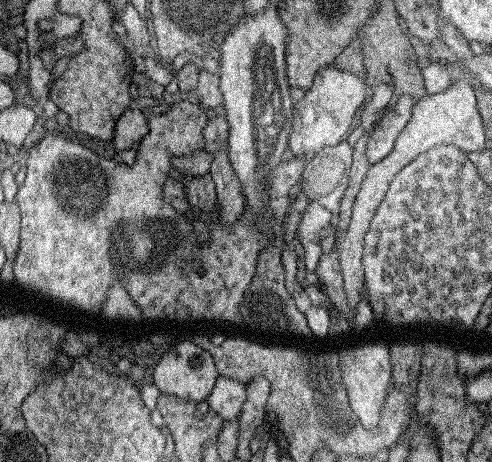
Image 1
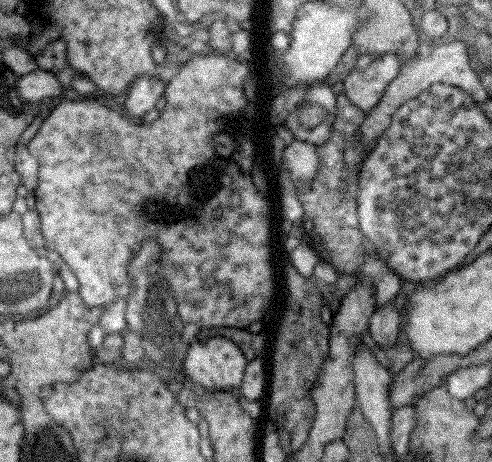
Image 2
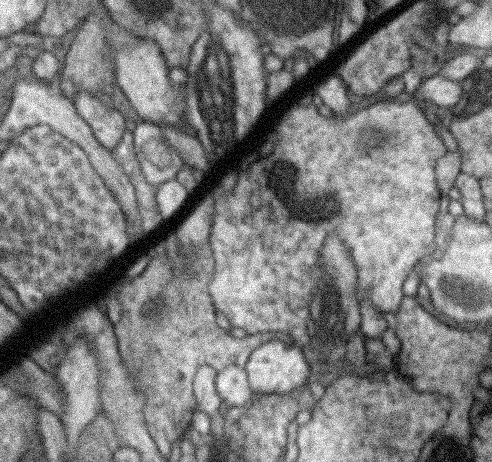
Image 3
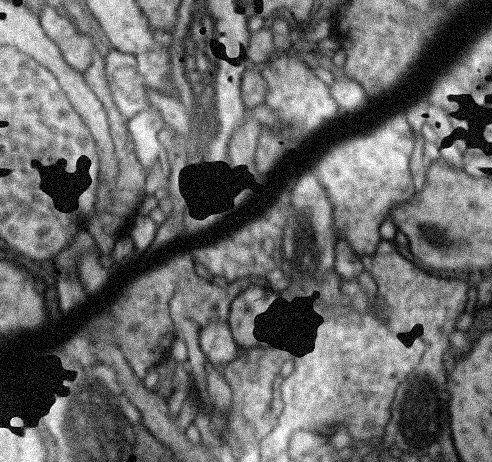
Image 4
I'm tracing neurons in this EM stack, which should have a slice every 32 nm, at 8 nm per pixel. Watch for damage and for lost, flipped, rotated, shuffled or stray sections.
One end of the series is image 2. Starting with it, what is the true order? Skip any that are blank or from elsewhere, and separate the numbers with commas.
2, 3, 4, 1

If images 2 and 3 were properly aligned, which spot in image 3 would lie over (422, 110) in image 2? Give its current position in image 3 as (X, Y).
(59, 150)

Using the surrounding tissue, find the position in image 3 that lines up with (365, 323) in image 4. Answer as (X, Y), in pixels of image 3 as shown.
(390, 379)

